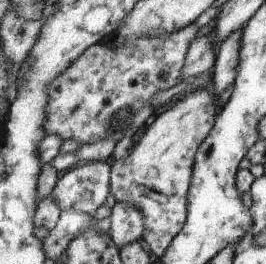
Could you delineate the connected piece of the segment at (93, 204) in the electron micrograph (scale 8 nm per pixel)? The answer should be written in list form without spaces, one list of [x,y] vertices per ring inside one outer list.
[[[87,162],[68,169],[52,193],[62,210],[95,213],[112,193],[112,162]]]

